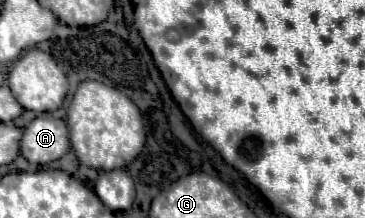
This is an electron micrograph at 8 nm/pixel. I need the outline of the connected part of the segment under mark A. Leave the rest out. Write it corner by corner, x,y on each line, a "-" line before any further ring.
34,118
22,136
20,152
32,164
48,164
70,150
68,128
60,118

